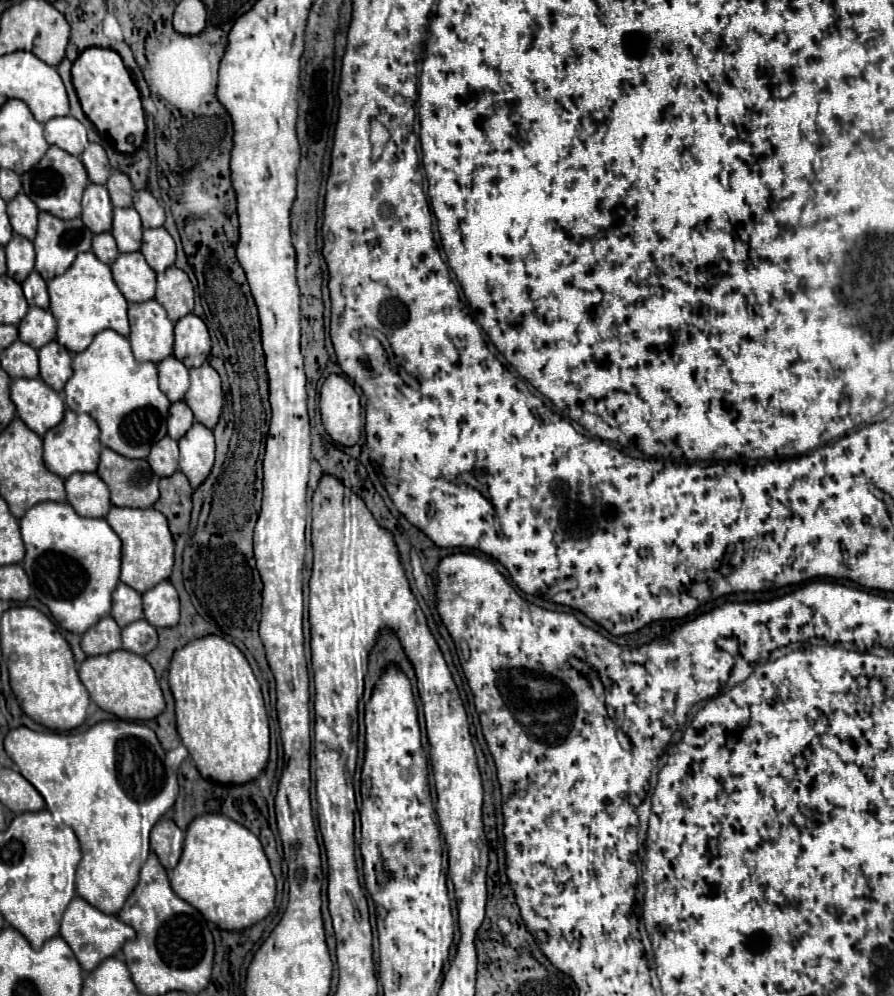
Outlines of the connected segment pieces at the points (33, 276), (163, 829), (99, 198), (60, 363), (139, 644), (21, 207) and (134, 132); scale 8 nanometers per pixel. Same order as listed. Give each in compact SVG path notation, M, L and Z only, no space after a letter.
M31 272L21 286L23 286L23 292L25 292L29 306L39 306L39 308L45 308L45 310L49 308L47 282L37 272Z
M159 820L151 832L151 850L159 856L165 870L173 870L183 848L183 832L173 820Z
M89 184L83 194L83 214L81 220L93 234L109 232L113 222L113 206L105 186Z
M49 342L39 350L39 366L41 366L41 380L55 388L57 392L63 390L65 382L71 378L71 352L61 346L59 342Z
M137 620L125 626L121 634L123 634L123 648L133 654L145 656L157 646L157 630L147 620Z
M19 192L7 204L7 214L9 214L9 220L11 220L11 226L13 226L15 234L25 236L29 240L35 238L35 234L37 234L37 214L39 214L39 208L23 192Z
M87 48L73 62L73 86L87 118L101 134L109 134L115 148L123 154L131 154L141 148L145 138L145 112L141 106L141 94L125 68L121 56L109 48Z

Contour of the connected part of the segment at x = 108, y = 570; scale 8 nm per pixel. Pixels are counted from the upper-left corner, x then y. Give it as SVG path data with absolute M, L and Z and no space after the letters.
M41 502L21 518L21 536L27 548L23 568L35 586L35 596L51 610L57 624L69 632L83 634L111 610L111 594L119 584L121 540L105 518L83 518L67 502Z

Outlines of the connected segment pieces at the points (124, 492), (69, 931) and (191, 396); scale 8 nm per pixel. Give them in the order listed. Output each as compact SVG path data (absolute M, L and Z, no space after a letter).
M103 448L97 474L109 486L115 506L151 508L159 498L159 476L153 474L147 460L129 460Z
M75 896L69 902L69 906L63 914L63 920L61 920L61 932L59 934L71 946L71 950L75 952L81 968L87 970L87 972L93 970L103 958L113 956L123 946L125 940L135 938L135 932L133 932L131 926L119 922L117 916L111 916L111 914L105 914L105 912L93 908L89 902L85 902L79 896Z
M207 362L191 370L191 386L185 394L185 402L193 410L197 422L215 428L223 408L223 390L219 374Z

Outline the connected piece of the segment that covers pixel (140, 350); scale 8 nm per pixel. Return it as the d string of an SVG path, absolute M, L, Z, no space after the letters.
M157 300L129 304L129 322L137 362L161 362L173 354L173 322Z

